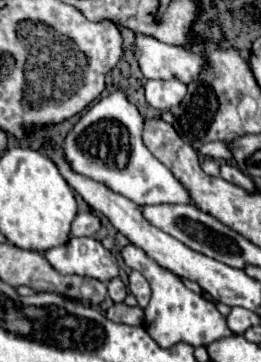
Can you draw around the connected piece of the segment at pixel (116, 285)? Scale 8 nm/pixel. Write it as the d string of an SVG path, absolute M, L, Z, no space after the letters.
M120 278L110 280L110 282L108 282L108 294L110 294L112 302L122 304L122 302L124 302L124 298L126 298L126 286L124 286L124 282L122 282Z

